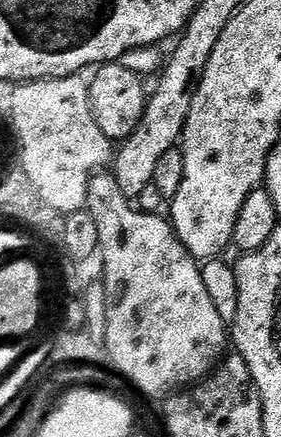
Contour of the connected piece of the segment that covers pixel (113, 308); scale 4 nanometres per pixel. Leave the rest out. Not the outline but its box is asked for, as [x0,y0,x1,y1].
[86,171,229,398]

